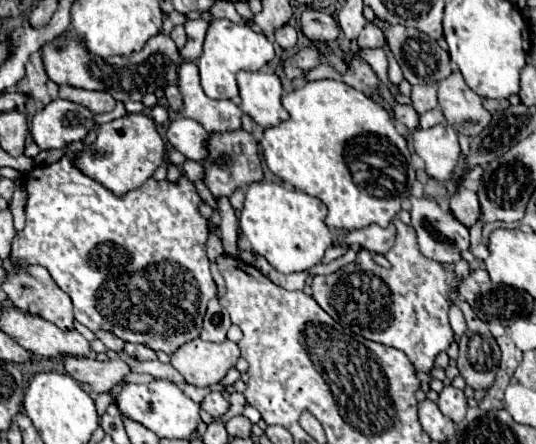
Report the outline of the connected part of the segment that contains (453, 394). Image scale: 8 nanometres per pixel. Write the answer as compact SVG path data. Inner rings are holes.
M444 386L442 392L438 394L438 408L442 410L444 416L448 416L456 424L460 424L464 420L466 408L468 408L464 392L454 386Z

